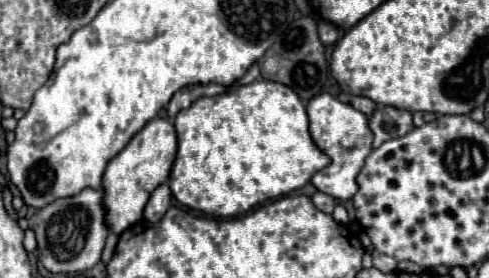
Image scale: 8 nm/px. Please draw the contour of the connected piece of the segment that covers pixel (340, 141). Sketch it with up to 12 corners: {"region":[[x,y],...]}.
{"region":[[327,92],[309,100],[309,132],[333,160],[311,184],[351,200],[371,152],[369,116]]}

